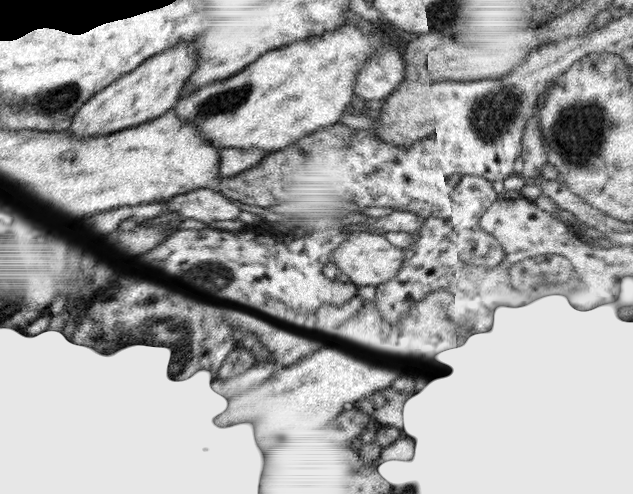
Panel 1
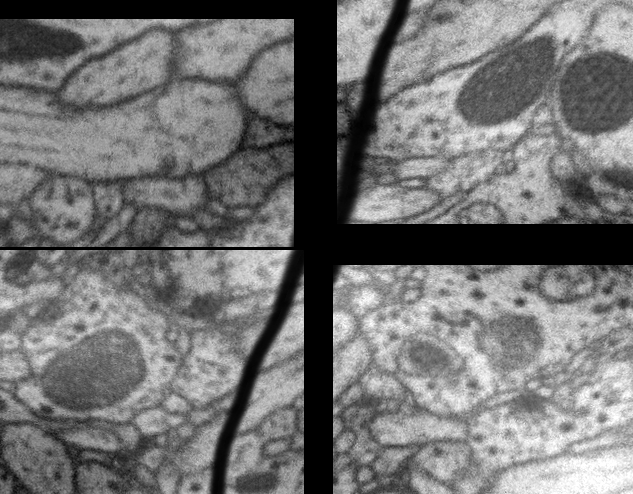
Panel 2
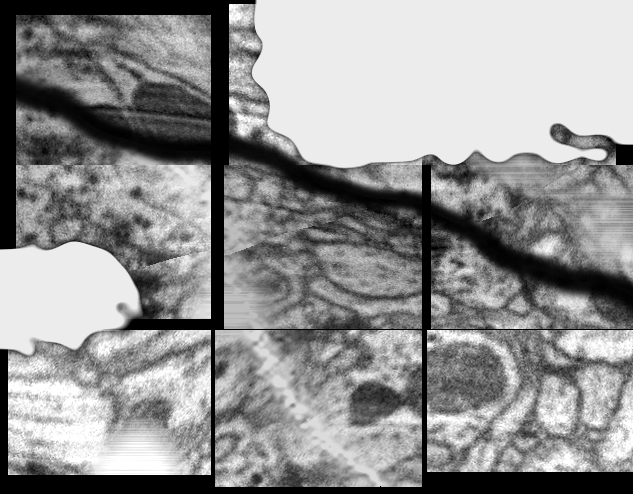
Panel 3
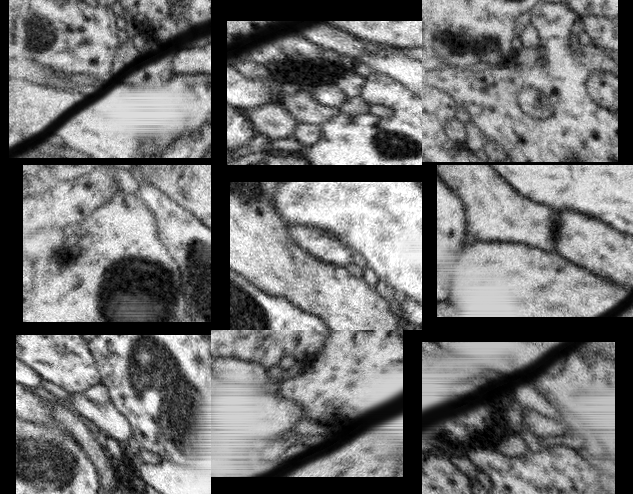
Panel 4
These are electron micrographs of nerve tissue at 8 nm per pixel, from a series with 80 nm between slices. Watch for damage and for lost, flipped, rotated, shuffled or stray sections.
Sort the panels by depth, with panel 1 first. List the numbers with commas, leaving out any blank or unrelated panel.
1, 2, 4, 3

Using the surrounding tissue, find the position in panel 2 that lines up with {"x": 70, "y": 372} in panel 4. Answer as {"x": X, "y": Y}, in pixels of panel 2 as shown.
{"x": 202, "y": 385}

